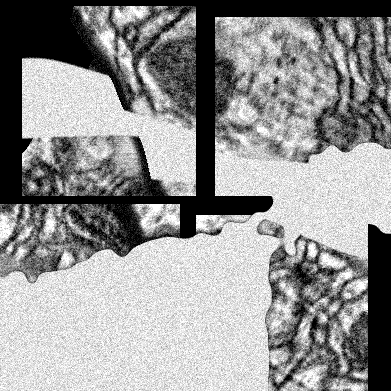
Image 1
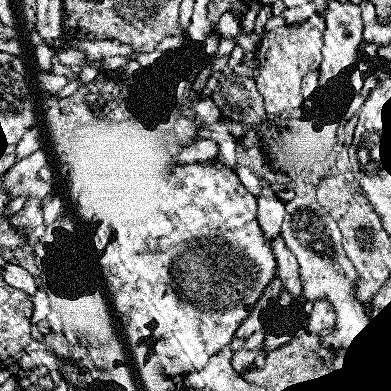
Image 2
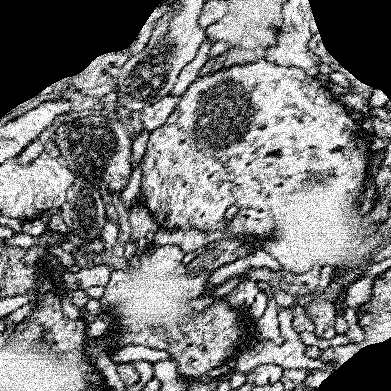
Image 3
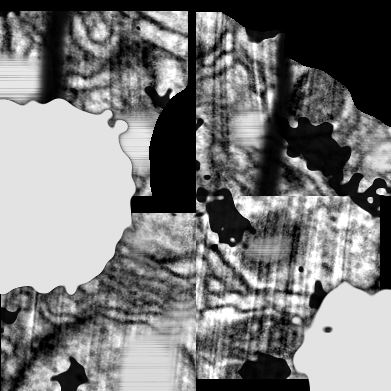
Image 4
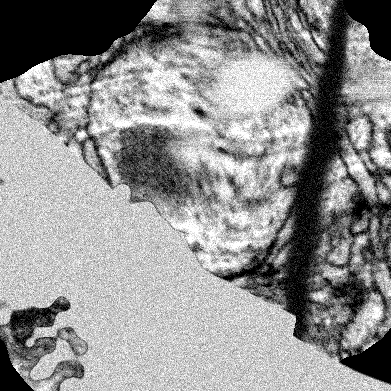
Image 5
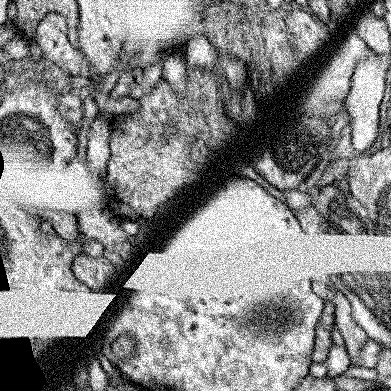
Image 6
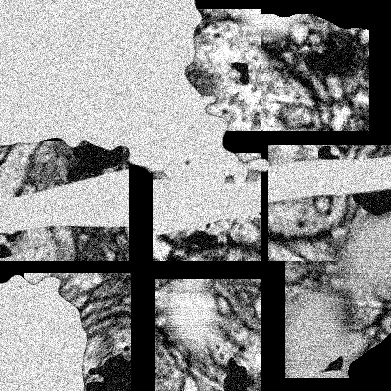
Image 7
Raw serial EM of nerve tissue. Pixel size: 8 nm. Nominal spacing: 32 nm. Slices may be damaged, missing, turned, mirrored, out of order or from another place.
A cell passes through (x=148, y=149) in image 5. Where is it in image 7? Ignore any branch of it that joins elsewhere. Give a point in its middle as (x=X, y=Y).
(x=228, y=113)

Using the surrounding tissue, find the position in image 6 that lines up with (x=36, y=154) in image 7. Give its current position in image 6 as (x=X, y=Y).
(x=350, y=123)

